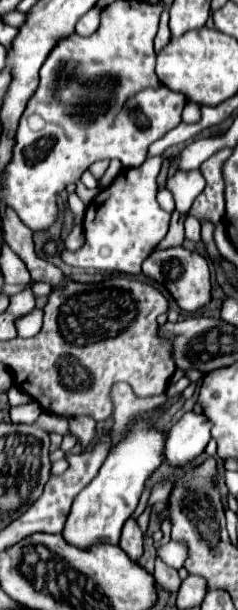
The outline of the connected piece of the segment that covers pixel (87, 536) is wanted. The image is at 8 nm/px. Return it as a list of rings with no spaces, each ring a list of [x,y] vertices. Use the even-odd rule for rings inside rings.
[[[140,419],[128,429],[128,435],[110,451],[110,455],[102,463],[92,483],[86,485],[80,491],[80,495],[74,499],[72,511],[62,531],[62,537],[70,545],[78,549],[90,549],[92,545],[98,545],[98,543],[114,545],[120,541],[122,525],[134,513],[146,479],[162,461],[160,455],[164,449],[164,441],[166,437],[160,429],[148,423],[142,423]]]

